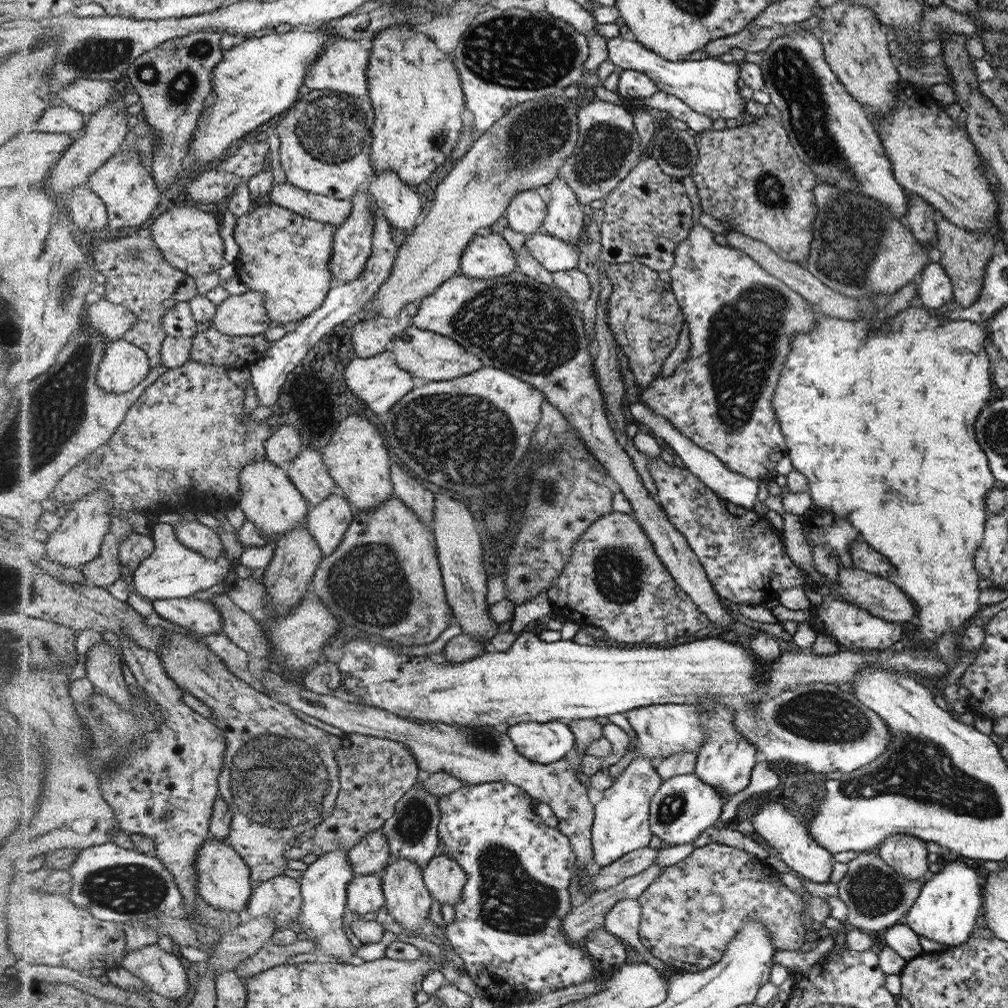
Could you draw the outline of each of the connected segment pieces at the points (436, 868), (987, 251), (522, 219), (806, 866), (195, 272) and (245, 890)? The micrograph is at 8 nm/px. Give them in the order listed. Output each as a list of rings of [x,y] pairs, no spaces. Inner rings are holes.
[[[438,854],[435,859],[423,868],[423,880],[431,897],[444,906],[460,904],[464,894],[464,886],[467,884],[467,874],[456,860]]]
[[[942,214],[936,215],[936,247],[940,252],[941,265],[951,278],[954,289],[953,300],[960,304],[960,309],[965,309],[979,299],[979,292],[982,290],[983,280],[986,278],[987,264],[992,259],[996,246],[994,246],[994,240],[990,233],[969,231],[949,221],[948,217],[942,217]]]
[[[538,189],[517,192],[504,214],[516,232],[533,235],[547,215],[547,202]]]
[[[770,800],[762,804],[758,812],[750,817],[749,821],[754,831],[776,851],[778,858],[794,872],[797,872],[799,877],[804,877],[813,883],[829,882],[835,864],[833,854],[816,843],[808,834],[806,825],[802,824],[796,816],[788,813],[783,805]]]
[[[186,205],[162,214],[153,222],[155,241],[167,261],[192,277],[220,272],[226,264],[226,242],[216,212],[200,206]]]
[[[212,838],[208,840],[208,844],[200,852],[198,876],[200,895],[210,906],[221,911],[231,910],[242,916],[246,915],[246,910],[250,908],[250,900],[256,892],[252,886],[252,868],[230,842],[222,842],[222,840]]]

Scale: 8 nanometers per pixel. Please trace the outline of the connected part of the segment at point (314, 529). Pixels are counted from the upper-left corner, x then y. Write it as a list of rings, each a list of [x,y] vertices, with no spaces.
[[[339,491],[328,495],[308,513],[307,527],[321,548],[322,557],[330,557],[338,548],[354,513],[349,500]]]

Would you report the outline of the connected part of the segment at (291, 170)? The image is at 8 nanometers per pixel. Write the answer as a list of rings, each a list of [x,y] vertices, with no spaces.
[[[312,90],[277,123],[282,170],[286,180],[314,194],[352,200],[376,174],[371,163],[375,109],[369,96]]]

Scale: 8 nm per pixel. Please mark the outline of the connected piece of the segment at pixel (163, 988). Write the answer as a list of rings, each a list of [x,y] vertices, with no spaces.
[[[158,943],[131,952],[122,966],[169,1000],[180,998],[190,990],[184,962]]]

